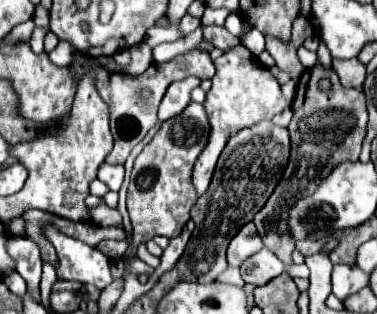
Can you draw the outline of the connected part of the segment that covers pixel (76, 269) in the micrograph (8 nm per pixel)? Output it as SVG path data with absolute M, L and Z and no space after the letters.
M46 224L44 232L46 240L52 242L58 254L58 276L62 280L80 280L82 284L94 284L98 288L106 288L112 282L110 262L96 248L62 234L56 226Z

